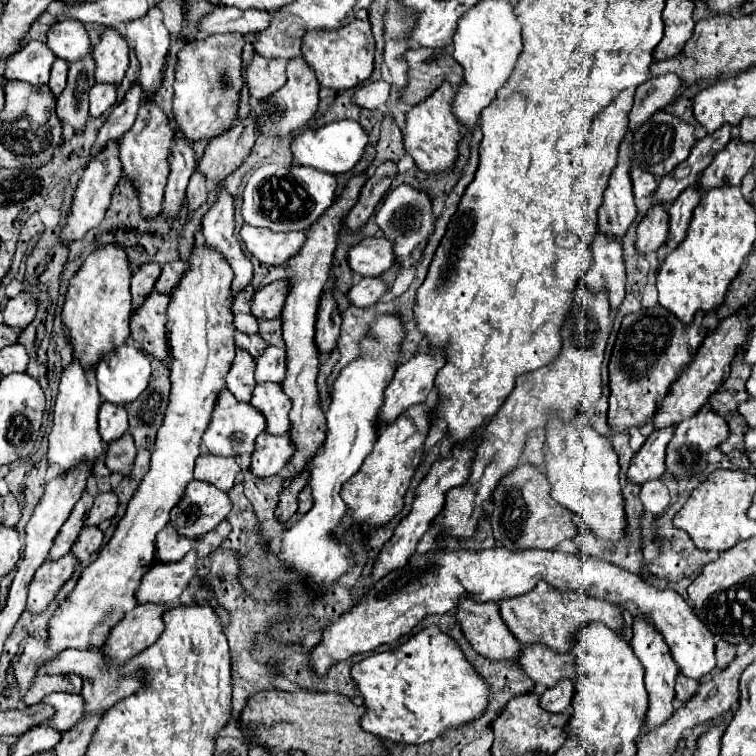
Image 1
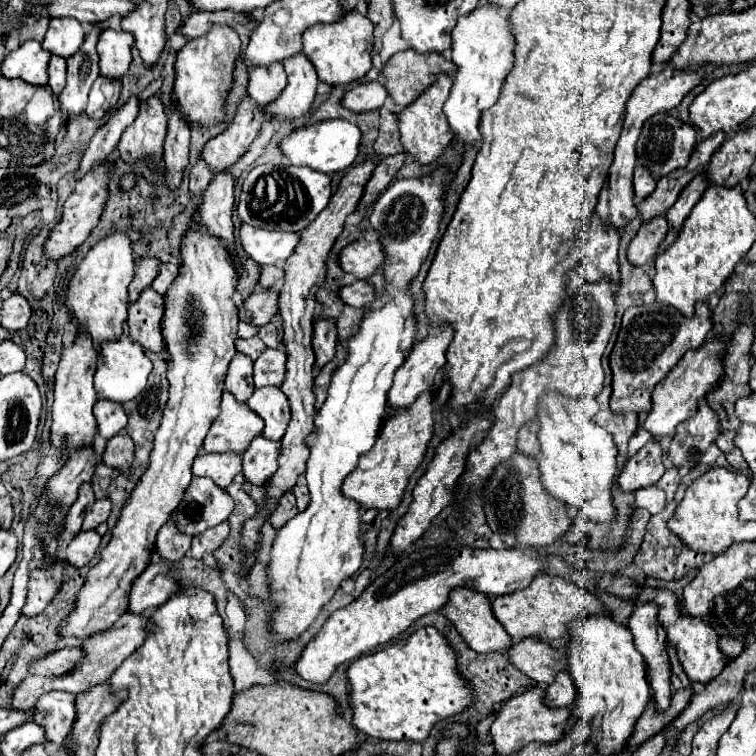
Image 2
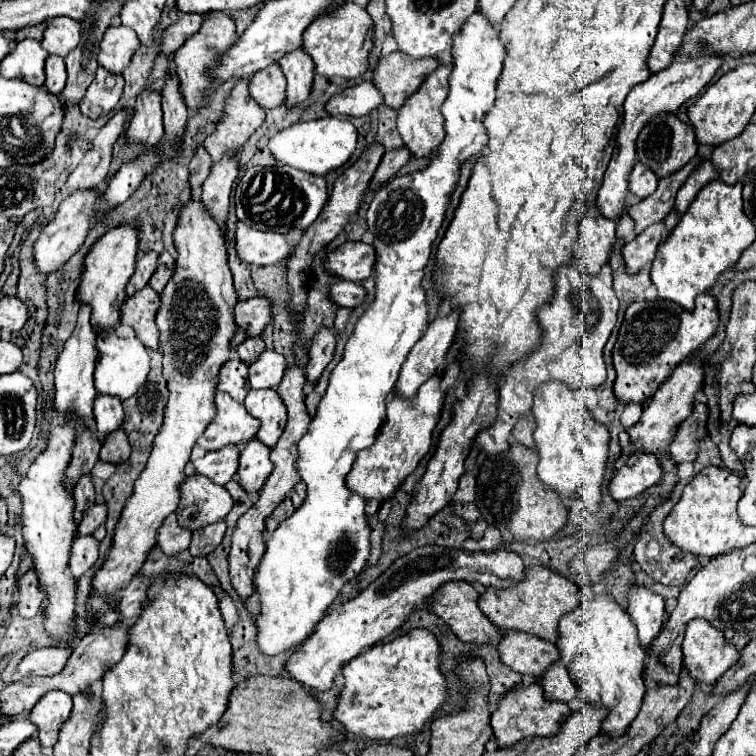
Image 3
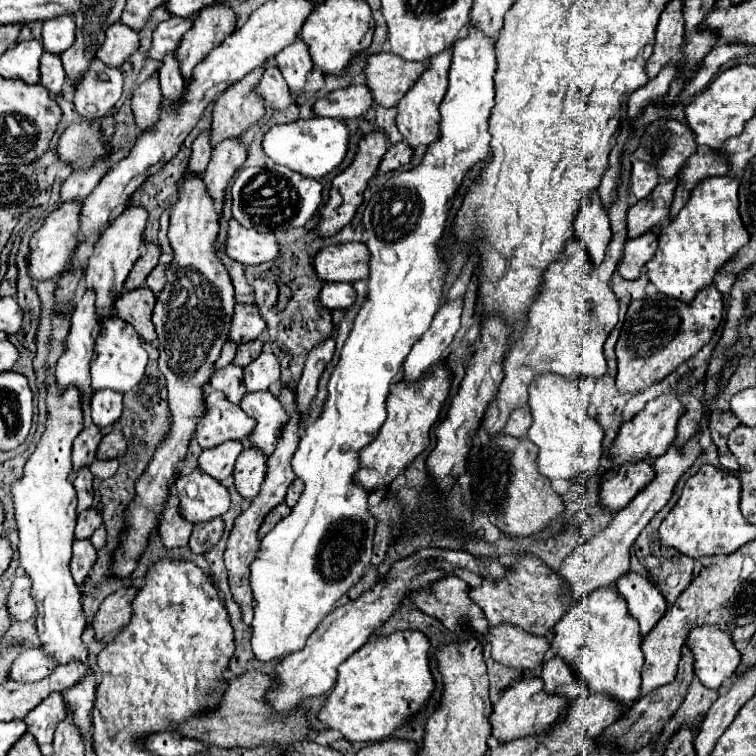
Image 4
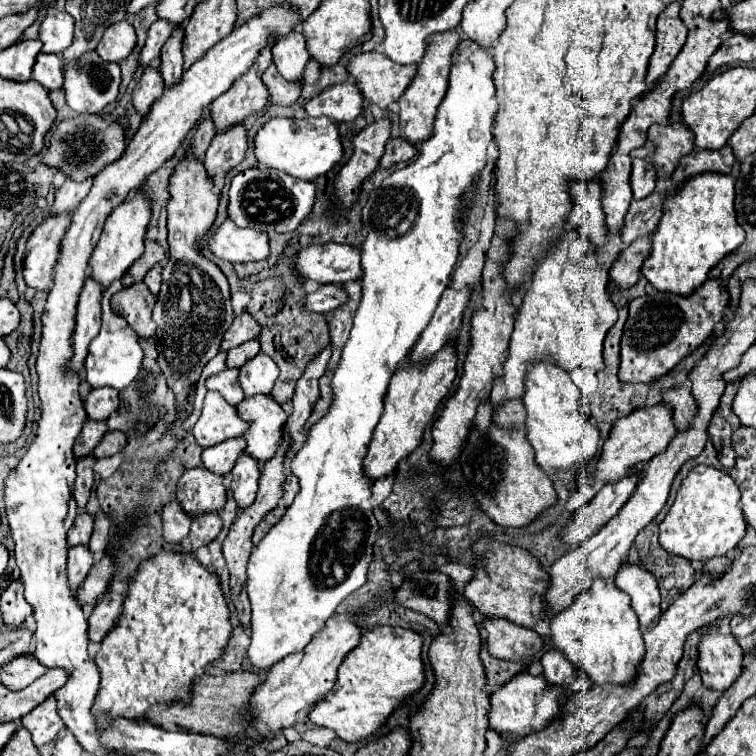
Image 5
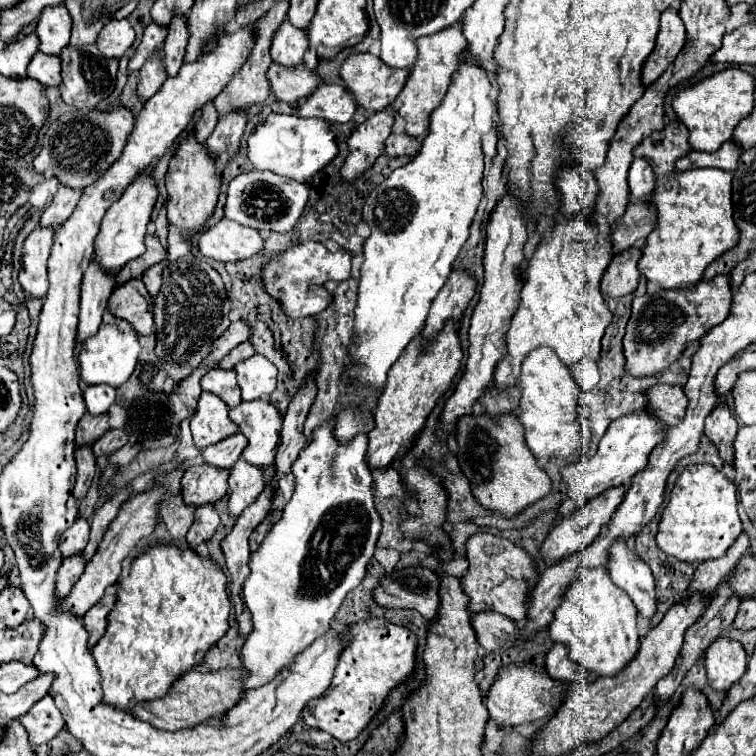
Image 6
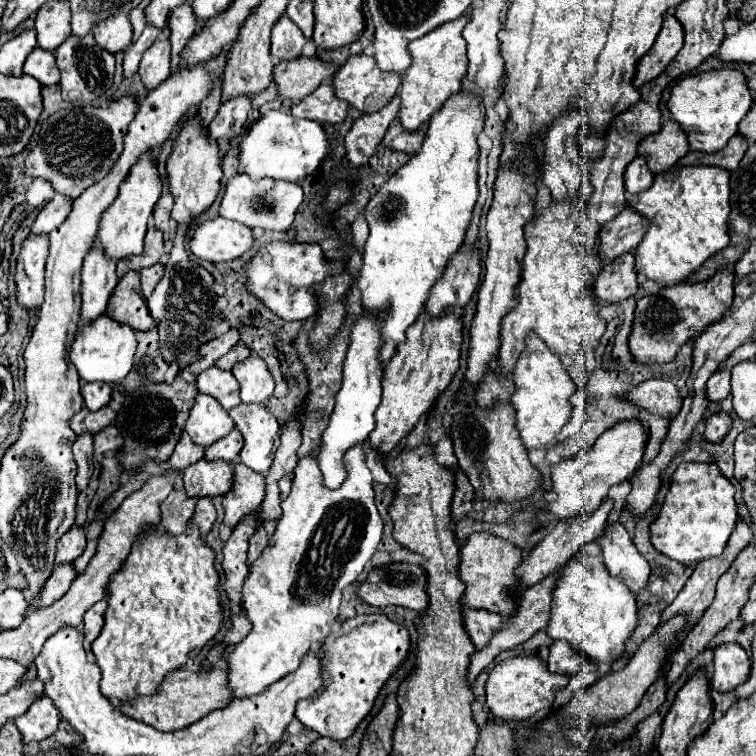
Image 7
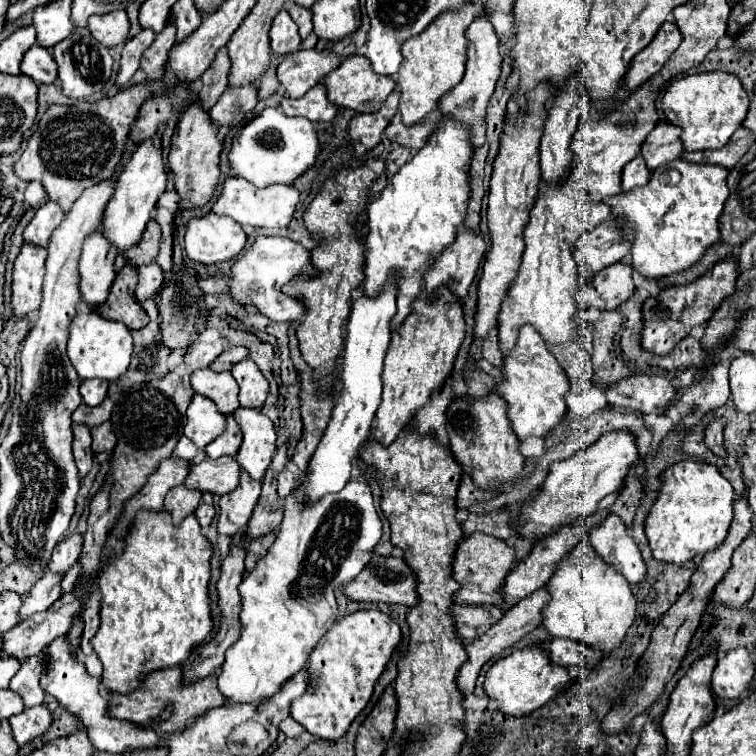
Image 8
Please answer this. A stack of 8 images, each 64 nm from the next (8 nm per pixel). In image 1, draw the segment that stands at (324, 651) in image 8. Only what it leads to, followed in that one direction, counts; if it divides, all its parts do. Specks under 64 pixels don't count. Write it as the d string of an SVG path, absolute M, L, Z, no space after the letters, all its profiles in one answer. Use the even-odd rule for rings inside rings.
M428 626L394 650L372 654L352 666L368 712L362 728L396 744L424 744L444 736L452 728L484 716L490 702L490 686L466 660L454 638L438 626Z

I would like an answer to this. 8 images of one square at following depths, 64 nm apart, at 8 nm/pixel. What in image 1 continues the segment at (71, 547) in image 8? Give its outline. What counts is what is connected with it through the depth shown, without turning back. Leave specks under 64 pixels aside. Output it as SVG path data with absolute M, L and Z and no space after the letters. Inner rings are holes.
M104 492L104 494L98 494L96 500L94 500L94 506L90 510L90 516L86 518L86 524L100 524L104 520L110 520L116 516L118 512L118 496L114 492Z

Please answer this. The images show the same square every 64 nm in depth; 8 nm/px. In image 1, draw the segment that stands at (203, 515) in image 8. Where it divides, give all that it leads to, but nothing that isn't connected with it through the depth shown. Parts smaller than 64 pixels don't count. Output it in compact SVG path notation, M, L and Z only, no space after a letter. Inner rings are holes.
M222 520L214 530L206 532L204 536L200 536L196 540L196 550L198 550L198 556L200 558L206 558L210 552L214 552L222 542L224 538L230 534L230 522L228 520Z

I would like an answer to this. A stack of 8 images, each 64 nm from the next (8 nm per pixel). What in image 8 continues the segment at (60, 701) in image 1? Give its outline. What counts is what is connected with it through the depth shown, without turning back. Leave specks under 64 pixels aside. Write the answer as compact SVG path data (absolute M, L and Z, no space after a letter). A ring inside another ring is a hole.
M44 704L26 708L24 712L10 718L14 740L18 740L20 746L32 742L38 736L44 736L48 732L48 728L52 726L52 722L54 722L54 716L48 710L48 706L44 706Z

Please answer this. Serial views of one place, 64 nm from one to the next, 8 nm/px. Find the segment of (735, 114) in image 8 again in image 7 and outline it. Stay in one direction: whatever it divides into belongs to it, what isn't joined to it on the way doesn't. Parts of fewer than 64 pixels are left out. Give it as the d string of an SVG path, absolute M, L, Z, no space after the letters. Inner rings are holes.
M720 68L690 76L680 80L670 94L668 110L672 118L682 124L682 130L688 134L690 150L698 152L718 152L726 142L736 134L738 122L748 114L752 106L752 96L748 90L746 76L736 68Z

